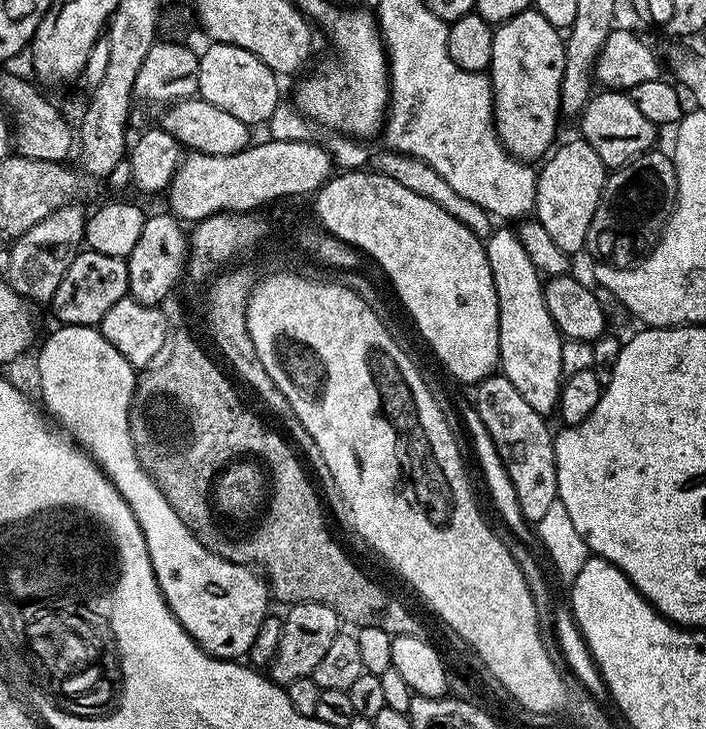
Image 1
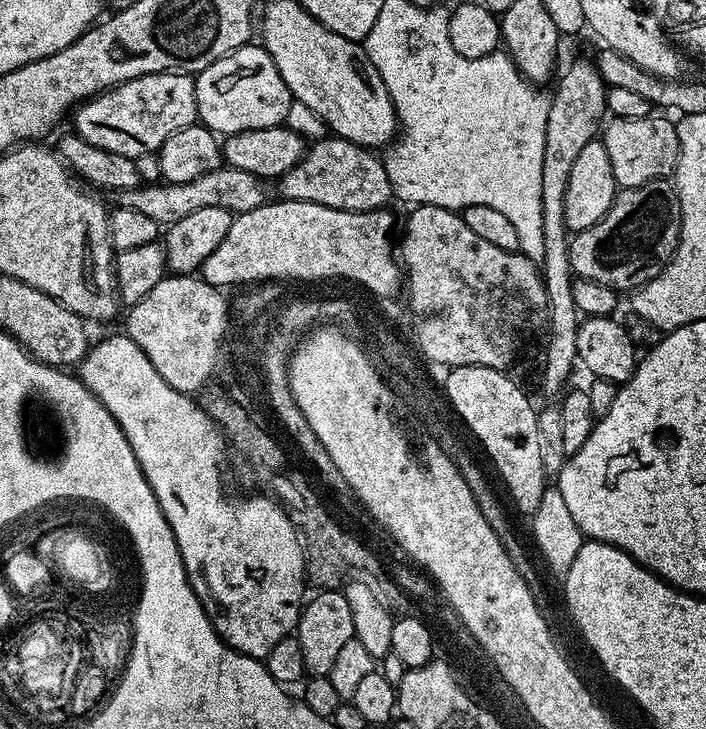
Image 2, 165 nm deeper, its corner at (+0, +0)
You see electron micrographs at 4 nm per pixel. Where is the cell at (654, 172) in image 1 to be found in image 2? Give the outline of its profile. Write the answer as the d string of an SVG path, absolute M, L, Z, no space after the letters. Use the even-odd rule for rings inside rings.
M671 179L651 180L642 186L617 191L610 210L594 226L575 233L568 241L569 262L579 279L589 280L607 288L635 290L649 284L672 261L680 241L680 199Z

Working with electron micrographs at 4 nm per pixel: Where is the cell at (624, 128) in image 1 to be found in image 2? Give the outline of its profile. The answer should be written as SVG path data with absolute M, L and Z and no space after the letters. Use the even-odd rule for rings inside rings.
M667 115L612 118L603 125L602 139L606 146L606 155L610 157L610 166L614 166L617 189L642 186L651 180L663 180L675 173L680 157L680 143L675 123L664 116Z

